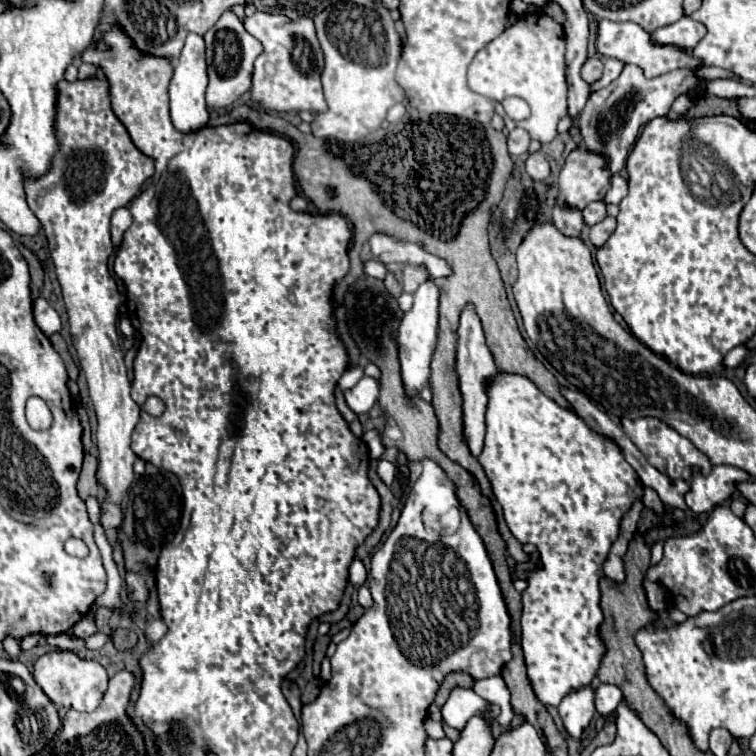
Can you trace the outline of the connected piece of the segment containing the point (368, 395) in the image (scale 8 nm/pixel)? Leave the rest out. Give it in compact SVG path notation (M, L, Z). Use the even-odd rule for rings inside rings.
M362 377L352 389L344 391L344 397L346 397L346 403L348 407L360 415L360 413L368 413L372 409L372 405L376 403L378 399L378 381L372 379L372 377Z

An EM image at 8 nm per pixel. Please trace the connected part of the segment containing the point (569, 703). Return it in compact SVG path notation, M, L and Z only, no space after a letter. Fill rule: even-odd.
M592 683L586 687L580 687L578 691L572 691L558 705L558 713L564 721L564 727L574 739L580 739L582 731L590 725L594 711L596 707L594 707L594 685Z

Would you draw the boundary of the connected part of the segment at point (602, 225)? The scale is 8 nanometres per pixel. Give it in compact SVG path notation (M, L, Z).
M606 217L600 223L596 223L594 227L590 227L590 241L596 247L602 247L606 243L606 239L612 235L614 229L616 229L616 219L614 217Z

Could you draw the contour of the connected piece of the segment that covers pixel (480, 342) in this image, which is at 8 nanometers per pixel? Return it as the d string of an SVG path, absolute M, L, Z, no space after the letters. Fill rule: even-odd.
M468 303L462 313L460 313L460 325L458 325L458 351L456 351L456 373L460 379L460 393L462 393L462 413L464 413L464 429L462 429L462 441L468 445L470 453L478 457L482 453L482 443L484 443L484 433L486 433L486 423L484 423L484 413L486 413L486 403L488 397L484 393L484 383L492 379L498 369L494 363L494 357L486 345L486 337L482 331L482 323L476 315L476 309L472 303Z

